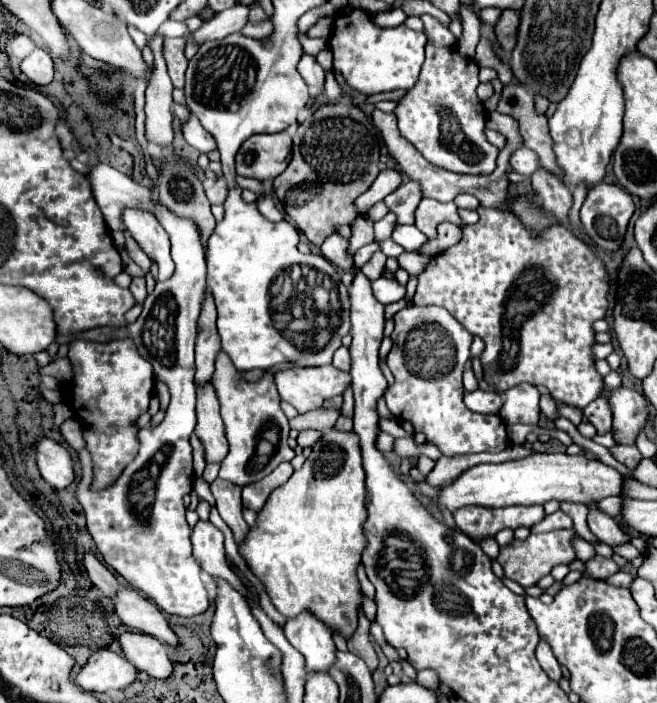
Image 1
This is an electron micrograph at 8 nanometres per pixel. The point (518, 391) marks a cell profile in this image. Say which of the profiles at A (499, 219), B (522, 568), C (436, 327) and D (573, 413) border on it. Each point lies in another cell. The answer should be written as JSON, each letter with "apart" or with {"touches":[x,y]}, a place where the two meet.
{"A":{"touches":[519,384]},"B":"apart","C":{"touches":[502,420]},"D":"apart"}

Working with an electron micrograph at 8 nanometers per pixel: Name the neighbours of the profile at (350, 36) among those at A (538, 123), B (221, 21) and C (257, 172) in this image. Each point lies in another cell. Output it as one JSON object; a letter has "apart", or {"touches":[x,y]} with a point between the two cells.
{"A":"apart","B":"apart","C":"apart"}

